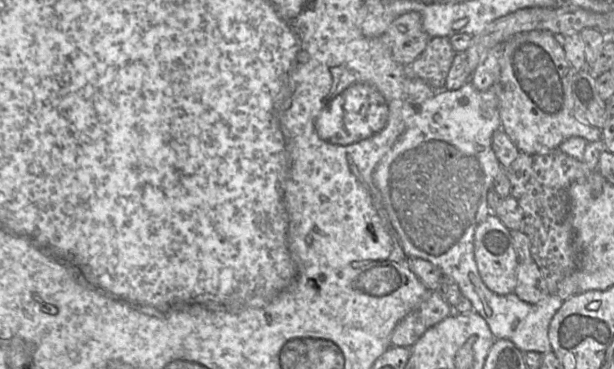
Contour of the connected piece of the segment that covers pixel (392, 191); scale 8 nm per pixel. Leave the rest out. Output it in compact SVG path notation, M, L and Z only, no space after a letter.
M468 81L465 85L457 90L446 90L444 88L436 91L431 98L429 98L427 101L425 101L415 109L415 114L412 116L402 135L397 139L391 149L385 154L385 156L373 170L373 182L383 197L385 207L389 213L394 227L400 235L403 250L408 257L417 257L427 260L438 267L442 271L444 276L453 278L458 284L462 295L470 300L471 304L473 305L474 311L476 311L485 319L496 340L510 340L518 349L523 352L535 351L538 353L547 353L552 351L552 346L548 338L549 324L554 314L563 304L563 301L559 297L549 294L539 302L535 304L529 304L520 300L515 293L510 293L504 296L497 295L492 292L483 282L475 260L475 231L477 227L490 214L490 209L487 202L487 193L489 189L493 188L493 181L498 171L500 170L500 168L503 168L496 158L491 146L492 136L499 129L501 129L499 102L493 89L479 91L471 84L470 81Z

